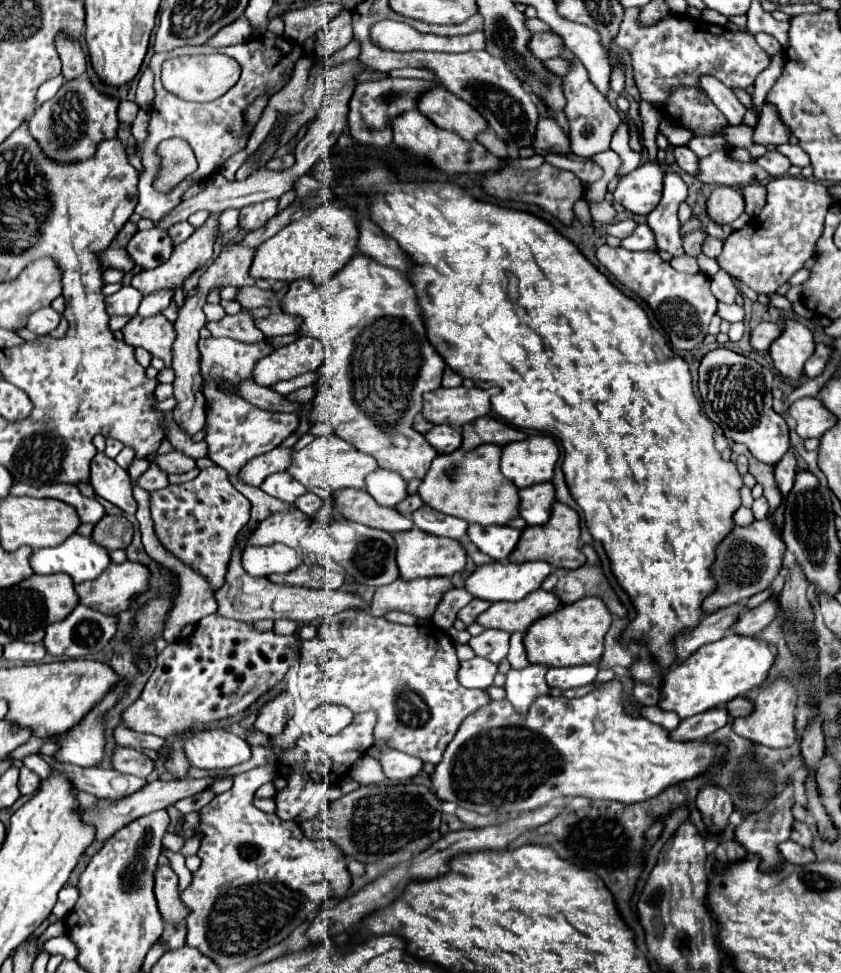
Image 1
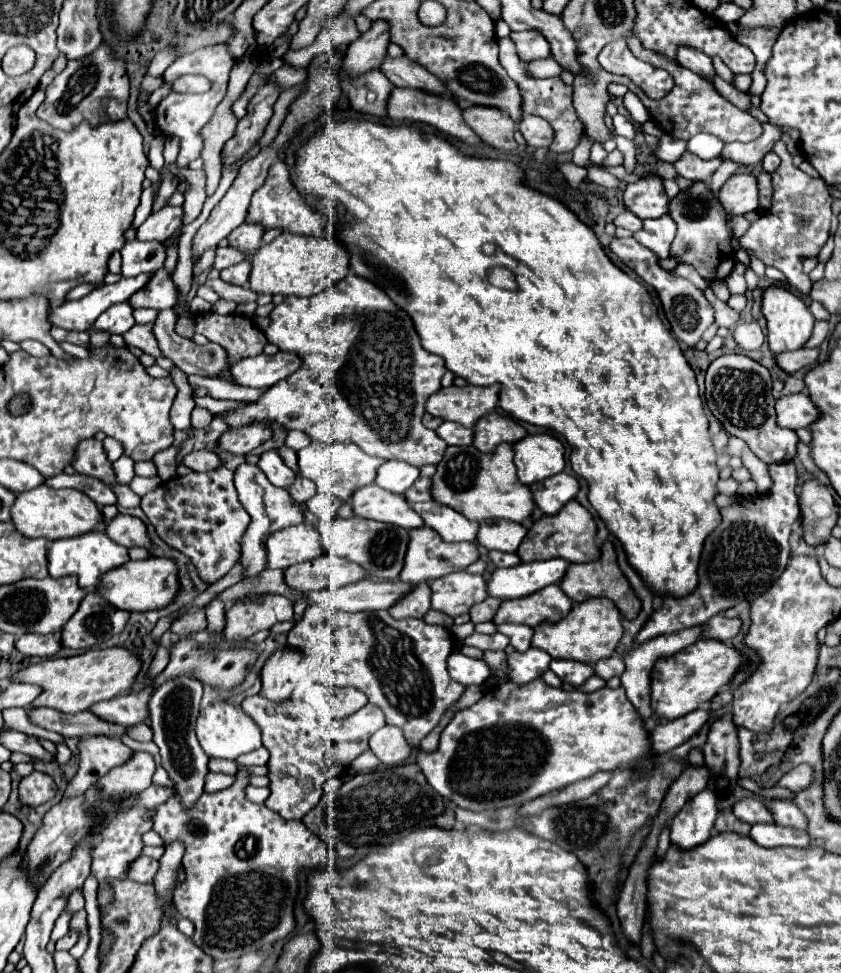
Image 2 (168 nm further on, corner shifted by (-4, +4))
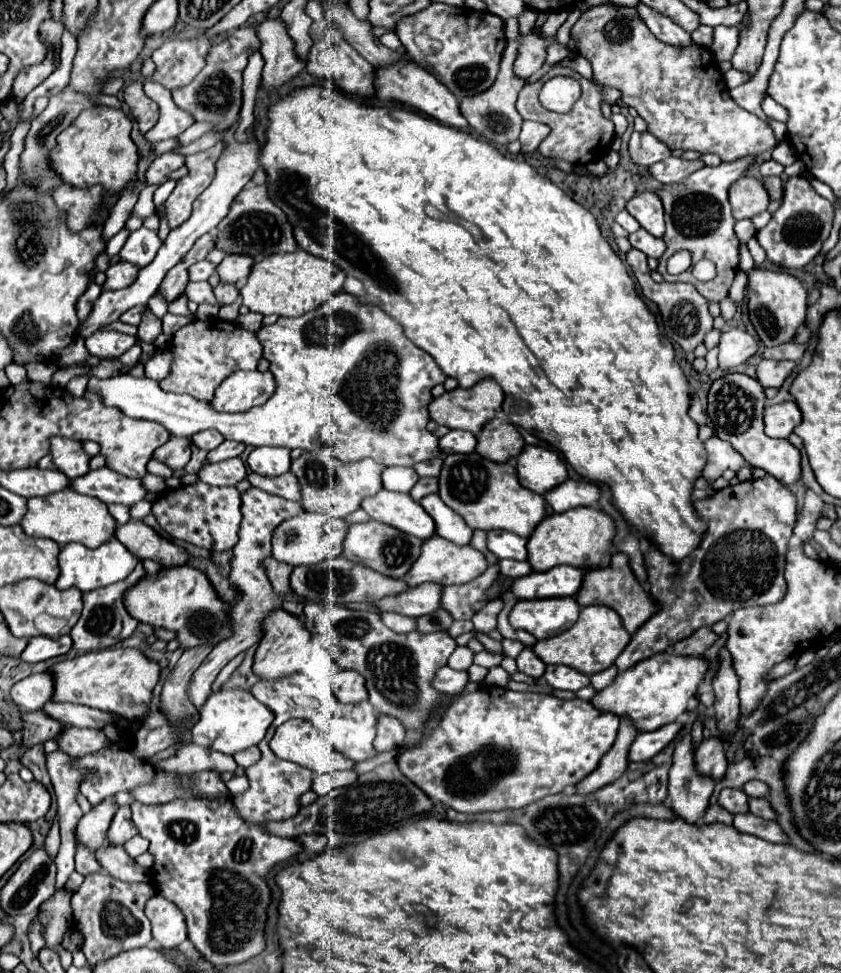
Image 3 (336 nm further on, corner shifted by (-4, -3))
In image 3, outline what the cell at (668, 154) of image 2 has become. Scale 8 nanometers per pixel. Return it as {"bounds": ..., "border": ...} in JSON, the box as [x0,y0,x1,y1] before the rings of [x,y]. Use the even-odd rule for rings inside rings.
{"bounds":[629,131,671,167],"border":[[[633,131],[631,141],[629,141],[629,155],[631,155],[631,161],[635,165],[649,167],[657,161],[663,161],[663,159],[671,157],[671,149],[665,147],[665,143],[661,143],[649,131],[645,131],[645,133]]]}

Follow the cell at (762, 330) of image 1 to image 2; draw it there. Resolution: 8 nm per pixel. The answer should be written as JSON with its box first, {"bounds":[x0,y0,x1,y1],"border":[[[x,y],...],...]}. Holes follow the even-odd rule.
{"bounds":[733,322,765,350],"border":[[[743,322],[735,326],[733,338],[743,350],[759,350],[765,340],[765,334],[757,322]]]}

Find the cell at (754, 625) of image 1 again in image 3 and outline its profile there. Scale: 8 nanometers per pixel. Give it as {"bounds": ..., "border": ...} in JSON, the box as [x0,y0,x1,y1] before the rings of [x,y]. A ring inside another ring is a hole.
{"bounds":[673,629,717,657],"border":[[[701,629],[701,631],[695,631],[691,637],[683,639],[683,641],[677,641],[673,645],[673,651],[677,655],[687,655],[687,657],[699,657],[705,653],[707,647],[713,645],[713,641],[717,639],[717,635],[711,631],[711,629]]]}

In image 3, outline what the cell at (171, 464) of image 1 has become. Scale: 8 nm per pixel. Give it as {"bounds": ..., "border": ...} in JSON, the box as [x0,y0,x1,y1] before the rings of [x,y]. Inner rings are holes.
{"bounds":[199,457,247,487],"border":[[[239,457],[227,459],[221,463],[205,465],[199,469],[199,481],[215,487],[235,487],[241,479],[247,477],[247,469]]]}

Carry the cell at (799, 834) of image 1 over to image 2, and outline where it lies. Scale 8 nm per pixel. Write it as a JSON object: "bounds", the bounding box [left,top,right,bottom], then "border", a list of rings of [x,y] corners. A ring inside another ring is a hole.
{"bounds":[769,800,807,830],"border":[[[775,800],[769,808],[771,808],[777,824],[791,826],[791,828],[797,828],[797,830],[807,830],[807,820],[805,820],[803,812],[793,802]]]}

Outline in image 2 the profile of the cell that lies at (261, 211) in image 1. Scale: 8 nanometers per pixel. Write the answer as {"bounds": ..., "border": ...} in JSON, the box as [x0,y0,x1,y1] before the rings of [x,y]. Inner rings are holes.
{"bounds":[229,222,263,254],"border":[[[245,222],[229,234],[229,244],[253,254],[261,246],[261,238],[263,238],[263,224]]]}

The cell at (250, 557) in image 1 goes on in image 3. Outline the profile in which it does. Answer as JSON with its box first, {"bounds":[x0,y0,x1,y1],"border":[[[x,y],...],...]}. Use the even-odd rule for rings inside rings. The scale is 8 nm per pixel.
{"bounds":[271,511,349,567],"border":[[[303,511],[291,519],[285,519],[279,523],[273,531],[271,545],[273,545],[273,557],[279,561],[285,561],[293,567],[297,565],[311,565],[311,563],[321,563],[325,559],[333,559],[341,555],[343,549],[343,539],[347,535],[349,523],[345,519],[335,519],[325,513],[309,513]]]}

